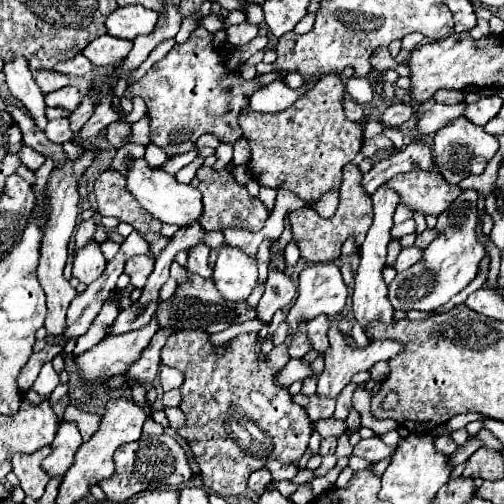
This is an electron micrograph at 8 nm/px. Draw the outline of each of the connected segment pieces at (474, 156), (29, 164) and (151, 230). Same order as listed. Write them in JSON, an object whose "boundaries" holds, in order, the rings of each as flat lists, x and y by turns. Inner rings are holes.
{"boundaries":[[[464,116,452,120,448,126,444,126,434,136,432,156,438,172,444,176,448,184,460,184,470,174,482,174,488,160,498,152,498,140,484,132,484,128,472,124,470,120,464,120]],[[22,146,20,152,18,152,18,158,20,158,22,166,26,166,32,172,36,172,44,164,44,158,36,150,32,150,30,146]],[[106,172,98,178,96,186,98,212,104,216,118,216,122,222,132,224,148,244,152,244,152,256,156,256,166,244,168,238,160,234,162,222,148,214,134,196,126,190,126,178,116,172]]]}

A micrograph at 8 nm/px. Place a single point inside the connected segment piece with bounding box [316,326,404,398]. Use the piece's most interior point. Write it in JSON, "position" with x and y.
{"position":[341,362]}

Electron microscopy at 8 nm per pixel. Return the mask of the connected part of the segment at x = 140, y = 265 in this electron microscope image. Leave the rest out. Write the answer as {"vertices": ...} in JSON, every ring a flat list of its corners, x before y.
{"vertices":[[136,256,132,260,128,260,124,272,130,276,130,284,134,288,144,288,148,276,154,270,154,260,150,256]]}

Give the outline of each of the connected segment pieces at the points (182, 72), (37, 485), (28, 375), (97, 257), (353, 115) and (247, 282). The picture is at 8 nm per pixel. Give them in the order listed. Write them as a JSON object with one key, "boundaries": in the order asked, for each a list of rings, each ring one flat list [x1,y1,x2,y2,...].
{"boundaries":[[[198,28,184,44,176,44,166,58,156,62,146,76,130,84,128,92,142,96,148,106,150,140,166,154,192,150,196,140,206,132,226,144,234,144,242,136,238,114,262,86,258,80,244,80,240,70,228,70,226,60,228,56,222,54,222,48,212,48,212,34]],[[44,446,32,454,16,454,12,456,12,472,16,474,26,496,38,500,44,494,48,480,44,480,44,472,40,472,40,460,44,460,50,452,50,446]],[[46,350,36,352,36,354,28,360,26,368,24,368,24,370,20,372,20,376,18,376,18,386,20,386,20,390,30,390,30,388,32,388,32,384,34,384,34,380,38,378,38,372,40,372,40,368,42,368,44,362,48,362,48,352,46,352]],[[88,242,84,248,80,248,74,256,74,278,78,278,84,284,92,284,106,268,104,254,96,242]],[[344,96,342,104,344,104,344,114,346,114,348,120,352,120,352,122,360,122,362,120,364,110,362,110,362,106,358,102,354,102,350,96]],[[224,244,218,250,214,264,214,280,220,294,230,302,242,302,258,284,256,258,248,256,242,248]]]}

